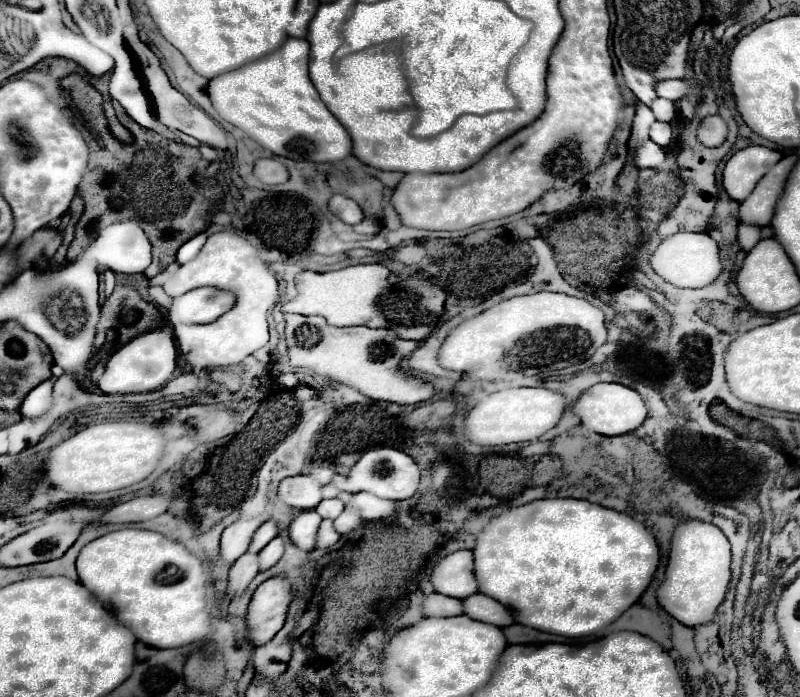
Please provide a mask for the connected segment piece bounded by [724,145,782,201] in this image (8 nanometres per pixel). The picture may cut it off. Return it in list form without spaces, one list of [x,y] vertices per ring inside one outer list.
[[[758,145],[736,151],[724,167],[724,187],[728,195],[736,201],[744,201],[756,187],[756,181],[760,181],[760,177],[768,173],[768,167],[776,165],[780,159],[780,151]]]

